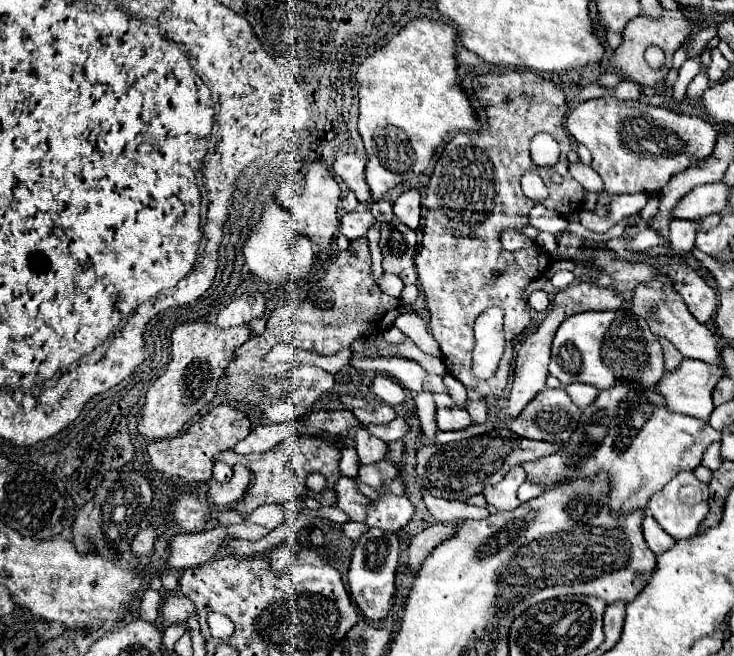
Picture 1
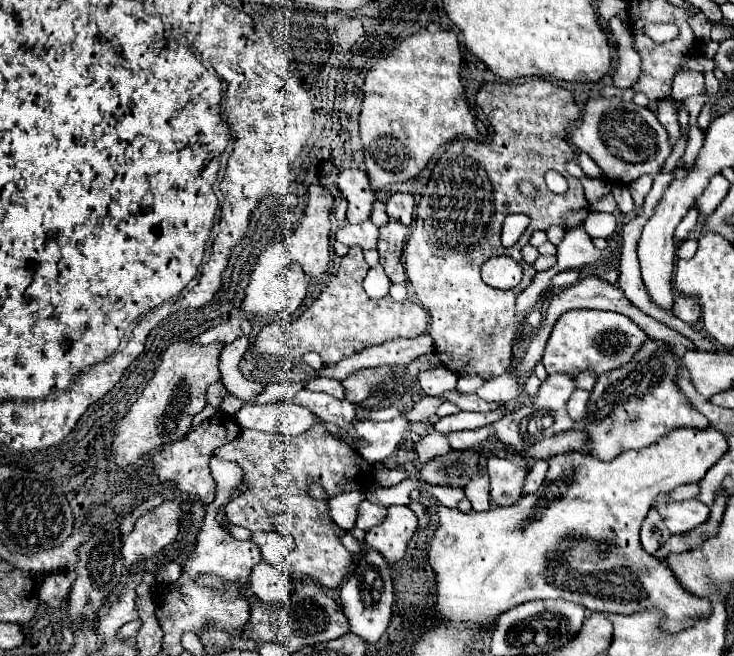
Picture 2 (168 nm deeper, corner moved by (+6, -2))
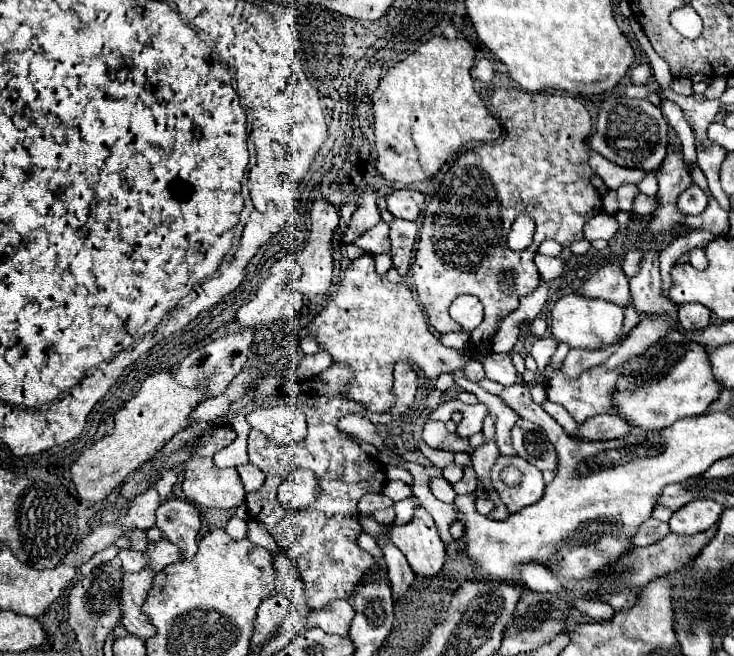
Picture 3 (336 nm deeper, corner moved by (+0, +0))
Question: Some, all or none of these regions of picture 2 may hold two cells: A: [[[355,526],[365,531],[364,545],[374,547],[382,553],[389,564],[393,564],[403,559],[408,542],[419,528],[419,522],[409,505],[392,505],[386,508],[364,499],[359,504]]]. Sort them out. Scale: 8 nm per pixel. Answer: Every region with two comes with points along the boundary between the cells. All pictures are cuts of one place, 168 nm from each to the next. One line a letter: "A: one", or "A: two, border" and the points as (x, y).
A: two, border (387, 508), (383, 519), (365, 531)

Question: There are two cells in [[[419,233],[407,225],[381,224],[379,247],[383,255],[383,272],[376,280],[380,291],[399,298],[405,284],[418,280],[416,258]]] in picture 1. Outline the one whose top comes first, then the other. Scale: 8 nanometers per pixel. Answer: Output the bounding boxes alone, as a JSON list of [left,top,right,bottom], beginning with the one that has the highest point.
[[379,224,419,284],[376,272,405,298]]

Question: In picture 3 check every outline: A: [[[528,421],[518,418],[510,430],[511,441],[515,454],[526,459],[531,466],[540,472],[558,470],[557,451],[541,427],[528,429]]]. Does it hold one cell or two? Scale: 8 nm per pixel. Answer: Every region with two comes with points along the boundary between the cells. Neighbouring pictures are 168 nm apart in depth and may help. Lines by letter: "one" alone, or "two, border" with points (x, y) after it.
A: one

